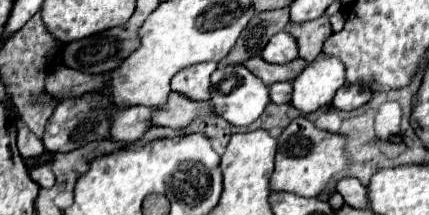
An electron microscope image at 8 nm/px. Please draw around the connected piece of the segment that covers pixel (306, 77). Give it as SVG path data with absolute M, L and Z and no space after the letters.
M320 56L292 82L292 104L304 114L328 106L338 88L346 84L346 68L332 56Z

